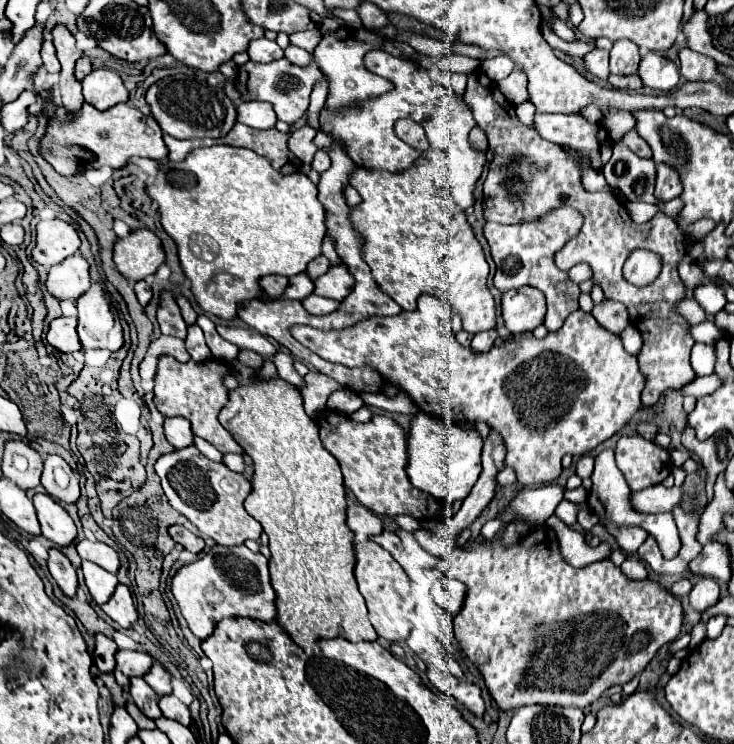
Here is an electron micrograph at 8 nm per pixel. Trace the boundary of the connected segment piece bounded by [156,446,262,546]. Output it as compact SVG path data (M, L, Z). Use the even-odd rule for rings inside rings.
M196 446L164 454L156 462L156 472L170 506L184 514L202 534L214 538L222 546L244 544L248 538L260 540L260 522L244 510L244 500L252 492L252 484L242 474L232 472L226 464L208 460Z

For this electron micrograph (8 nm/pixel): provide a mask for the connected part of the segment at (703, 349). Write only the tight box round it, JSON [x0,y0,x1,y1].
[692,342,716,376]

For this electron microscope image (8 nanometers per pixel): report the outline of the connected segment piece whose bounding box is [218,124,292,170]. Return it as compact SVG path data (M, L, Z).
M236 124L226 136L218 140L218 144L254 150L256 154L268 158L274 170L282 170L282 166L292 158L292 152L288 150L288 134L282 134L276 128L256 130L248 128L246 124Z

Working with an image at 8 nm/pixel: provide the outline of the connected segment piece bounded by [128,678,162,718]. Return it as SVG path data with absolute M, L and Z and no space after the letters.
M132 678L130 688L128 688L132 700L136 706L148 716L148 718L160 718L162 712L158 708L158 694L142 680L142 678Z

